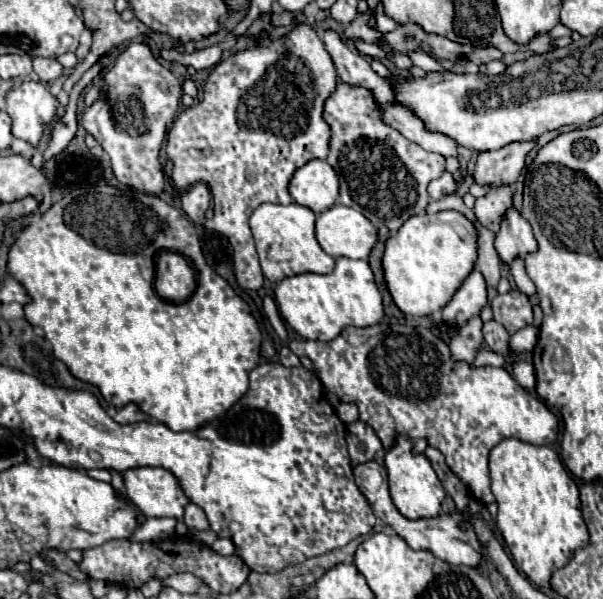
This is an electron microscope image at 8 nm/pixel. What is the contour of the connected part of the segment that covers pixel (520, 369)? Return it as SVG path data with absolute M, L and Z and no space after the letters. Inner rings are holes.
M514 363L514 375L516 375L516 381L524 387L524 389L534 389L536 385L536 379L534 379L534 367L528 365L528 363Z

